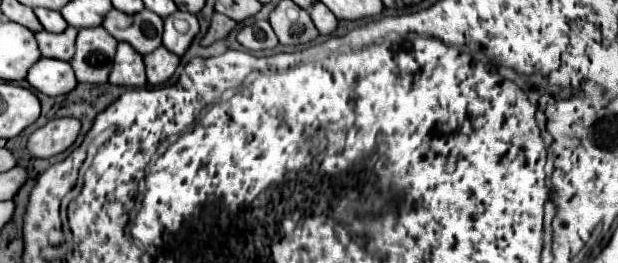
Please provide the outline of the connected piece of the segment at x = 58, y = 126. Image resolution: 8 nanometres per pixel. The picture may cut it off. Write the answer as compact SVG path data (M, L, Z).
M54 118L30 134L26 150L32 158L56 156L74 144L78 132L80 132L78 118Z

